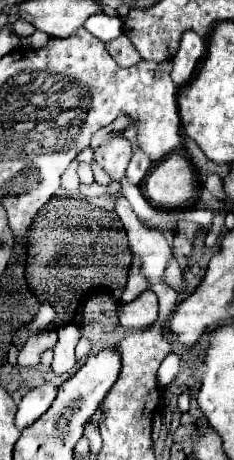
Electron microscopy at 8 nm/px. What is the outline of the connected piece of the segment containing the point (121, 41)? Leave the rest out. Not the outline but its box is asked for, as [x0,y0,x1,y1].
[107,34,141,68]

